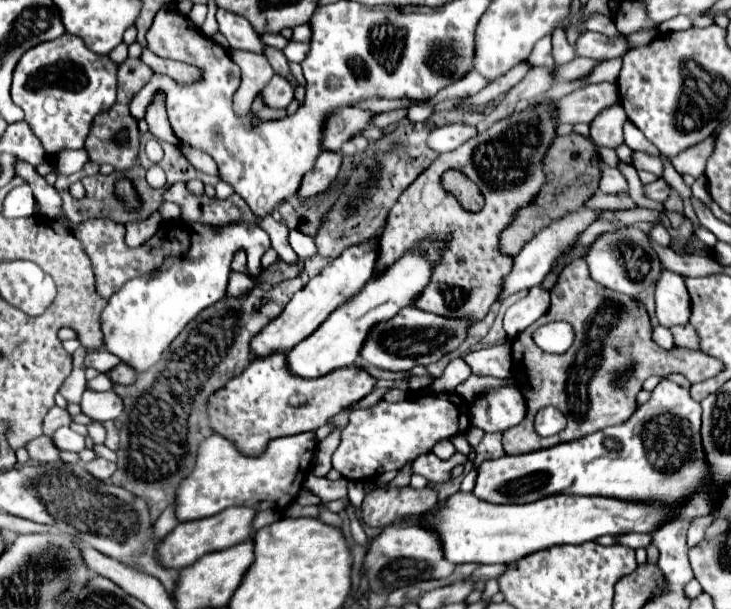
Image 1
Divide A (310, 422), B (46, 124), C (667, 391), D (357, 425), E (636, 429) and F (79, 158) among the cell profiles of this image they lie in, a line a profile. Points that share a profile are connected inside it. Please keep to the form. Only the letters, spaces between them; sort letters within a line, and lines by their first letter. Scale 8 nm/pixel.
A
B
C E
D
F

